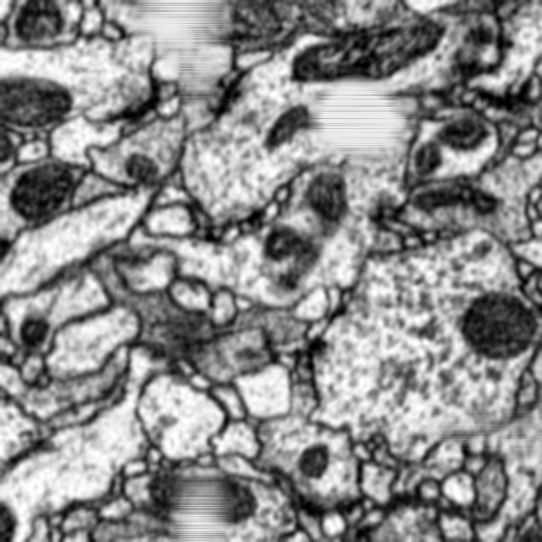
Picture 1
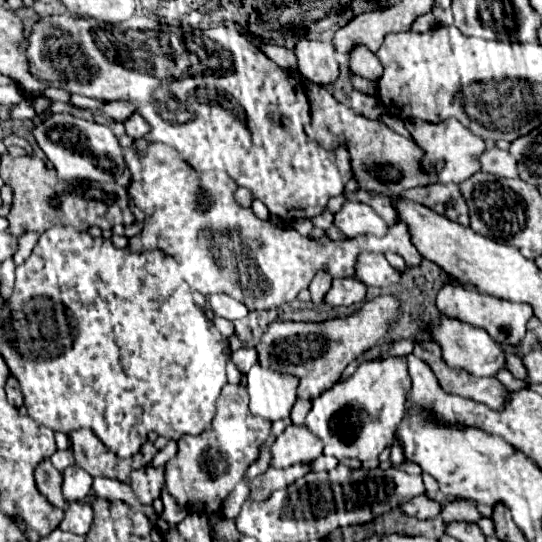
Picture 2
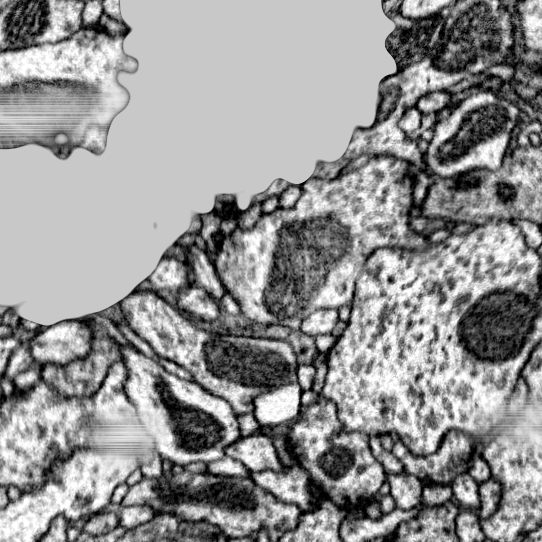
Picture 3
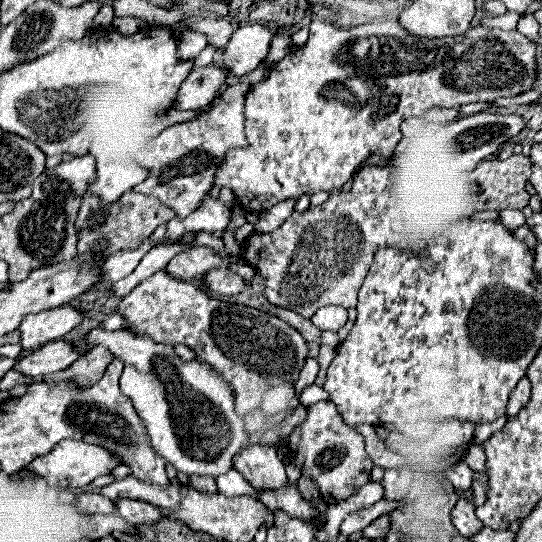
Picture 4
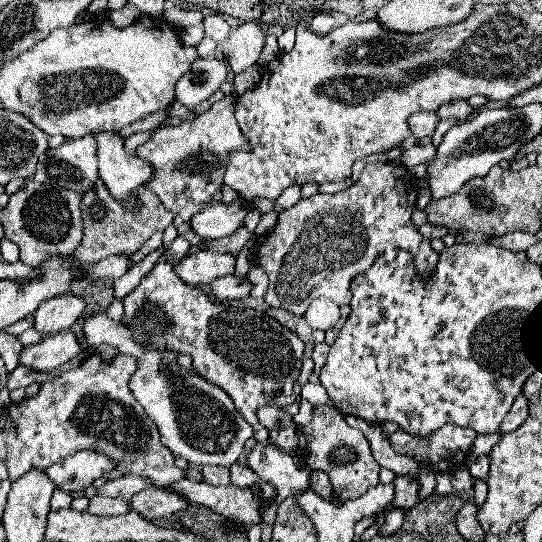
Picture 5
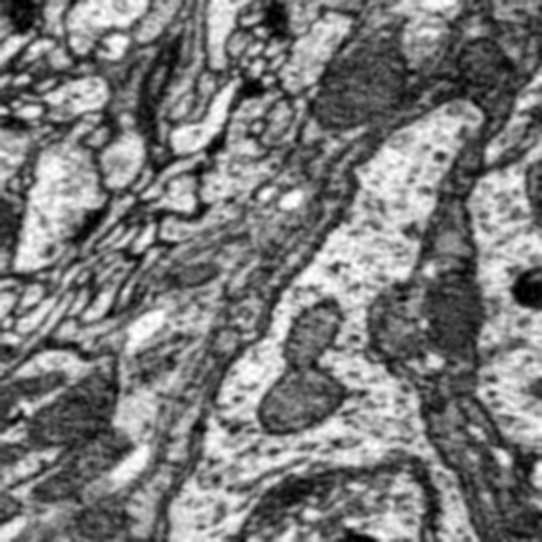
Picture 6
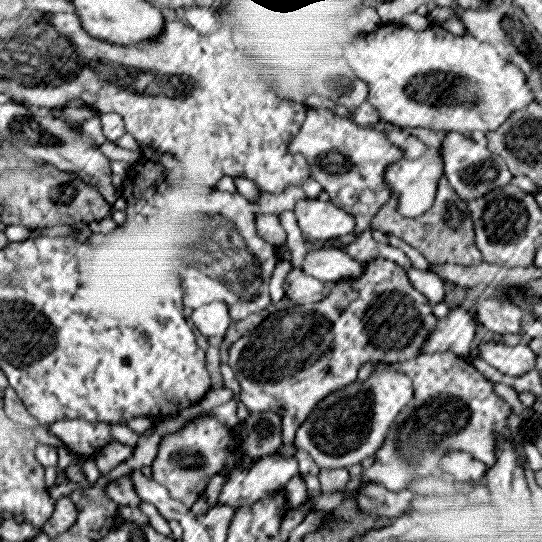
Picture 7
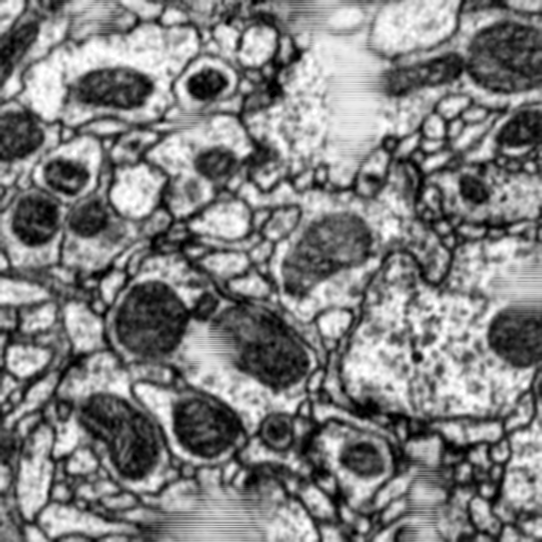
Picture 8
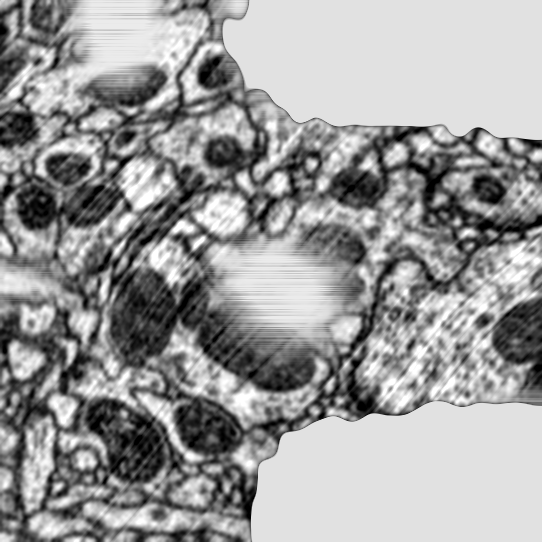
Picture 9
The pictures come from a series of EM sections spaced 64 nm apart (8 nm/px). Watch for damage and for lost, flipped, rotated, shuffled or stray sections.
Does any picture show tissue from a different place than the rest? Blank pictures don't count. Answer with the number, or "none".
6

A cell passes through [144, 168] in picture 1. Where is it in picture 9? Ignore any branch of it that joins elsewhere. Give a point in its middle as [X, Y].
[205, 148]

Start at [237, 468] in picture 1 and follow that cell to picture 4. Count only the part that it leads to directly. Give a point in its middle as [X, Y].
[288, 498]

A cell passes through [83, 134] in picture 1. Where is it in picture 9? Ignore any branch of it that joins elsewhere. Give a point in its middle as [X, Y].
[146, 181]

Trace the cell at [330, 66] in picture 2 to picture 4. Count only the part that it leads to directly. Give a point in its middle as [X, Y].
[249, 46]

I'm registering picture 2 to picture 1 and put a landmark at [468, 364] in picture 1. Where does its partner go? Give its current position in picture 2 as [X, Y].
[75, 366]

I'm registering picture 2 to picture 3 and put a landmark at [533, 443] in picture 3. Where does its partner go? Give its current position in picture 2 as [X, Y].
[4, 435]

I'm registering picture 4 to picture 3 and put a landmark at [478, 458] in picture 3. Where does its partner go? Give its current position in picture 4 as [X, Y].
[473, 449]

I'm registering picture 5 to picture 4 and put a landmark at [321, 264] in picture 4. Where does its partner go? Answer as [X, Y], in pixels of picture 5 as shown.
[316, 256]

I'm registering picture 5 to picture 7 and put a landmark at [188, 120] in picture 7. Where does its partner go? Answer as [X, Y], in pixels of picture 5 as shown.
[348, 120]

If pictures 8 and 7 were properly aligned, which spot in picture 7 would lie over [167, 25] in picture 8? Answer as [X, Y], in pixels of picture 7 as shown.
[374, 25]

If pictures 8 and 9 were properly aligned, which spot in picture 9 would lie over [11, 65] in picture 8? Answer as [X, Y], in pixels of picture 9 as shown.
[9, 76]

